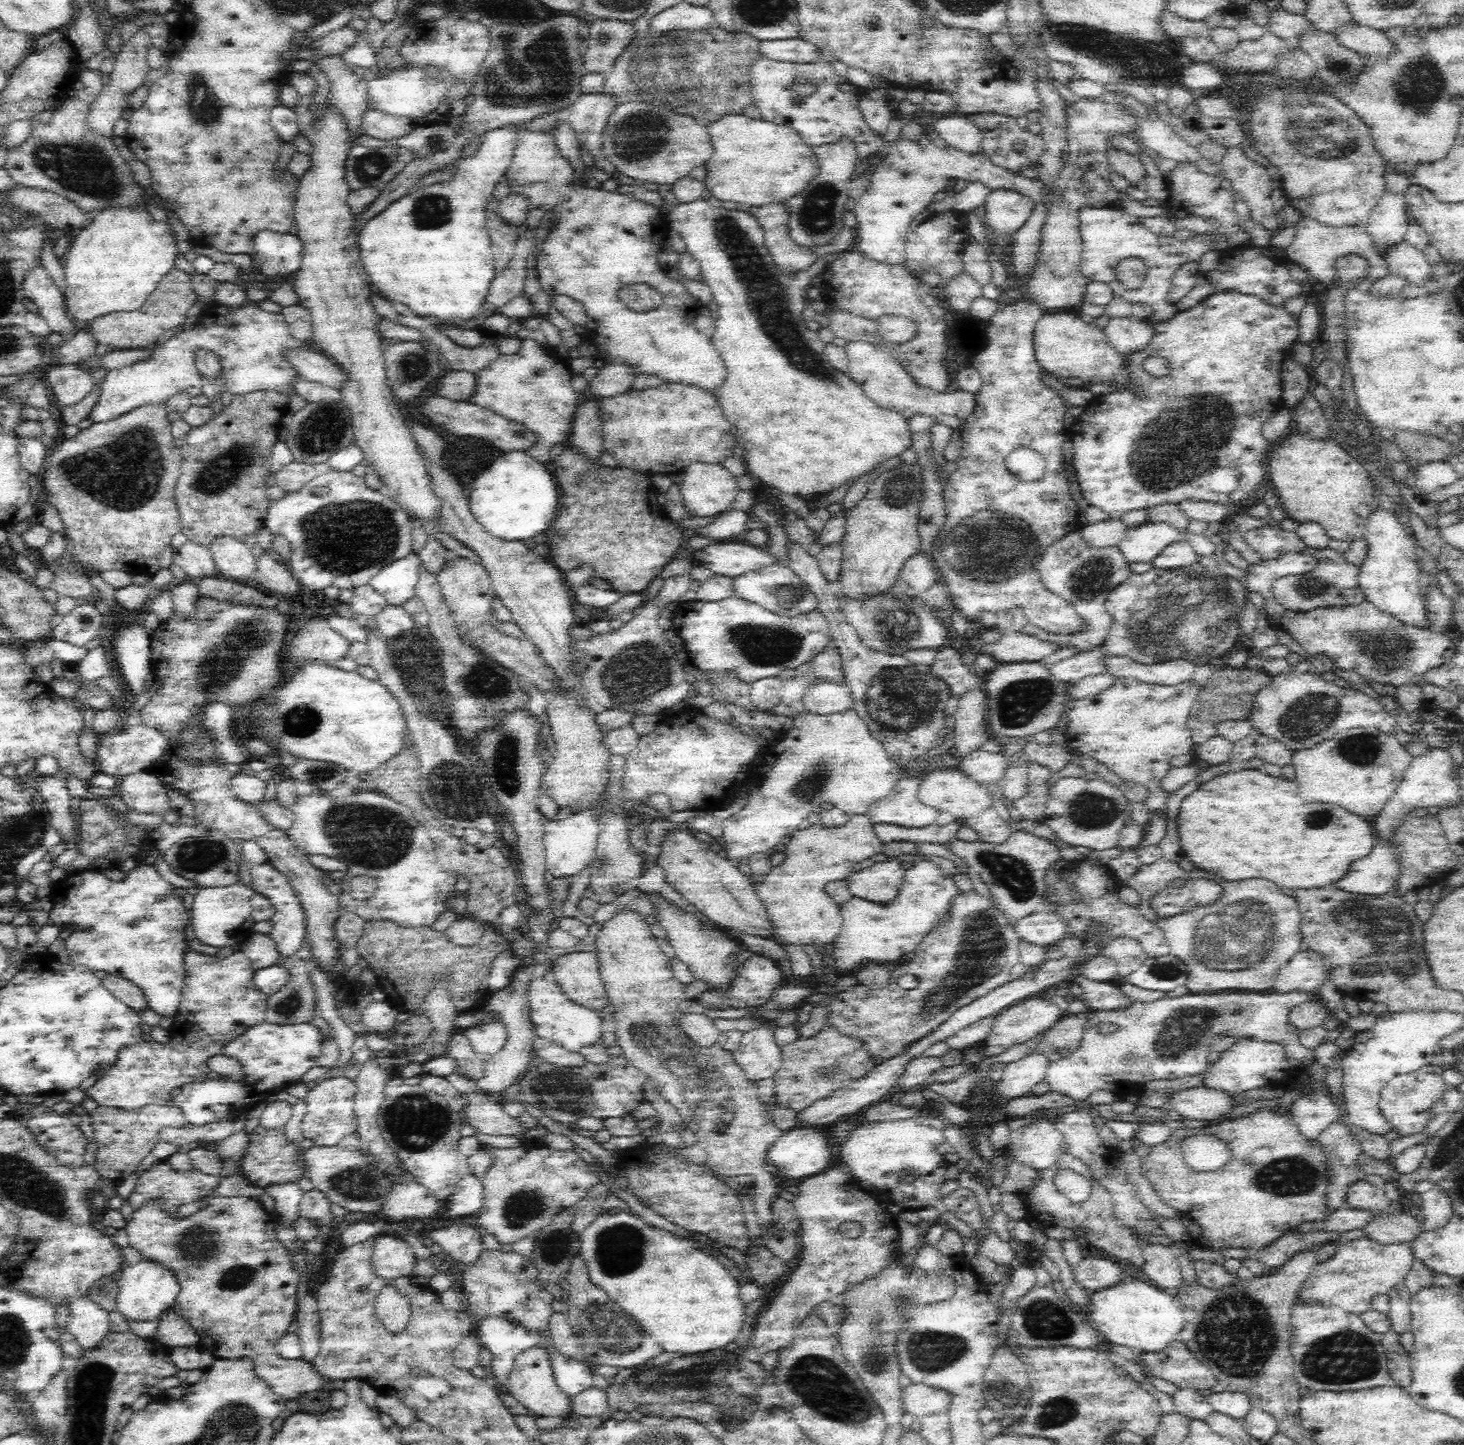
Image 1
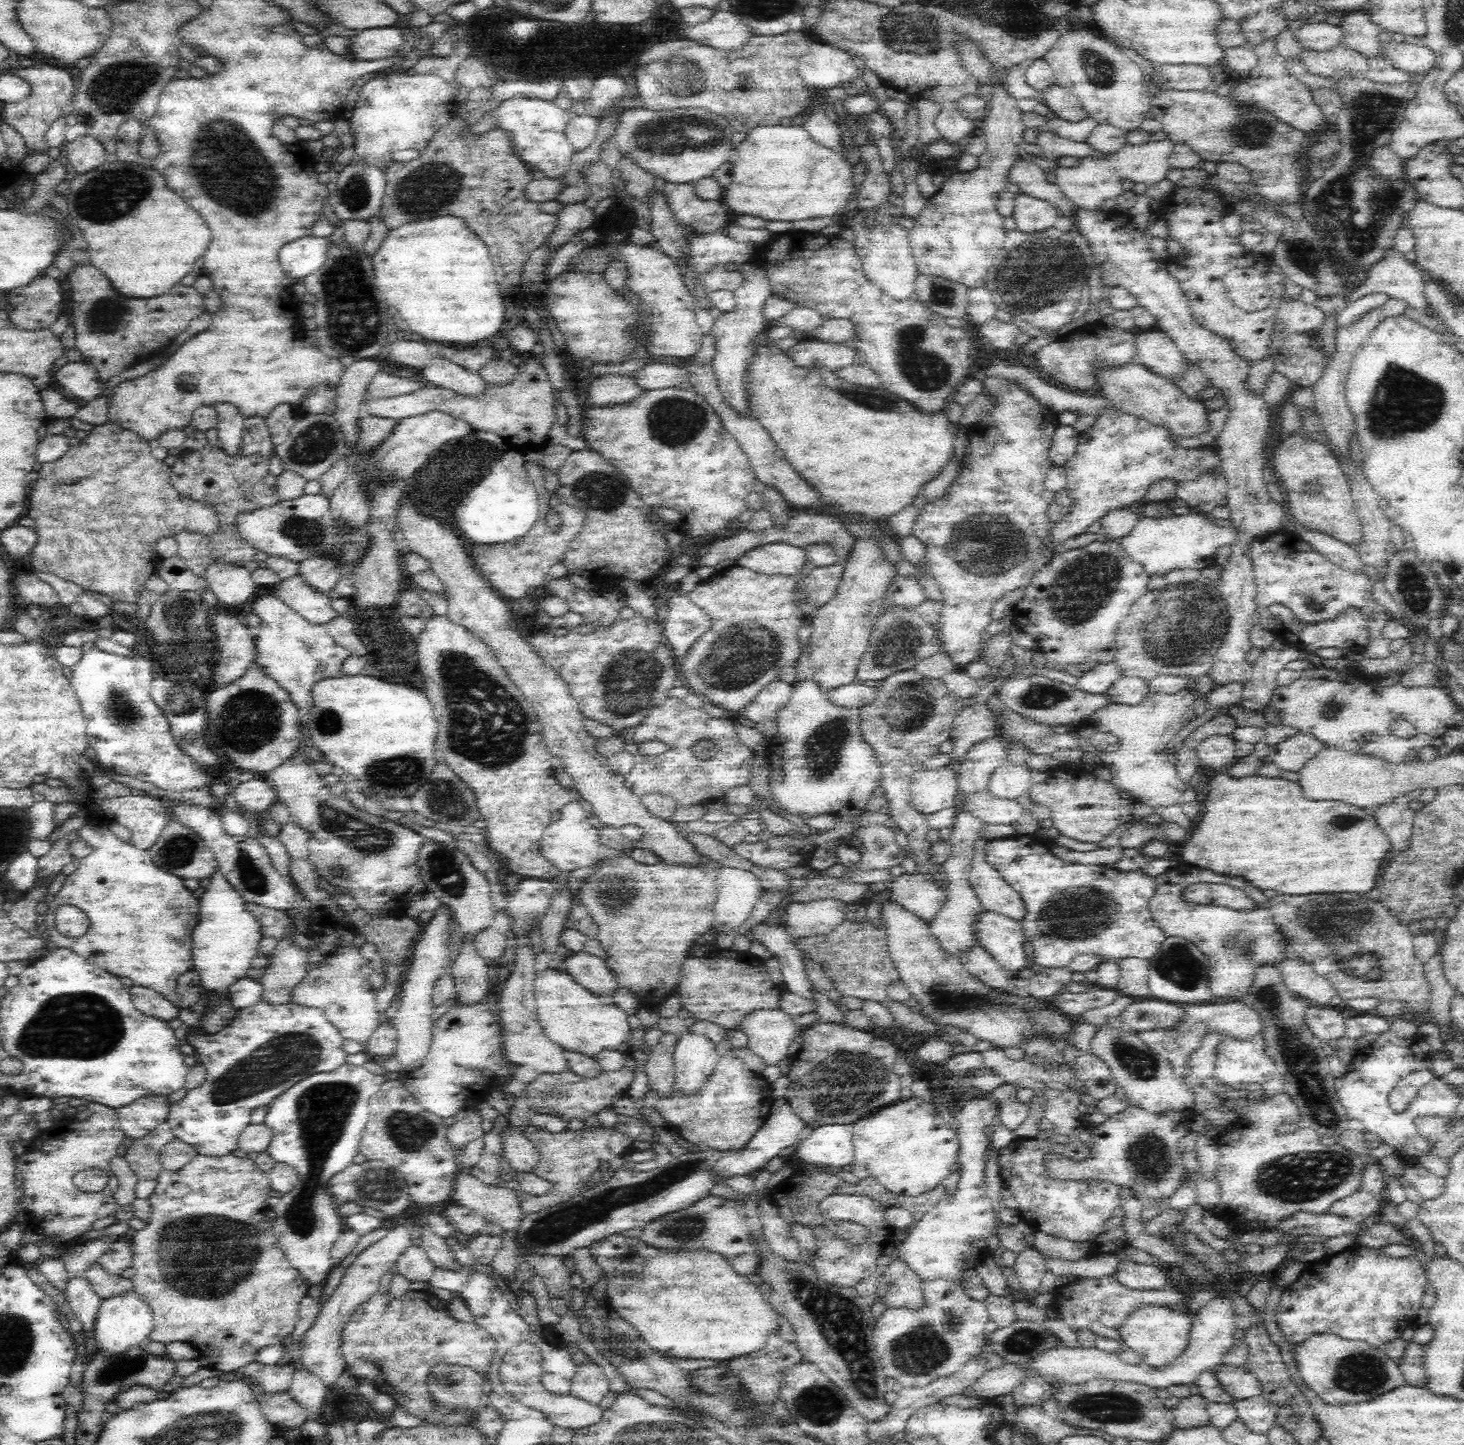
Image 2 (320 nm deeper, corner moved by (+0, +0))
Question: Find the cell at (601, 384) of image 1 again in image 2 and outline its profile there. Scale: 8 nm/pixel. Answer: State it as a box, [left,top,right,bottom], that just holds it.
[632,362,691,390]

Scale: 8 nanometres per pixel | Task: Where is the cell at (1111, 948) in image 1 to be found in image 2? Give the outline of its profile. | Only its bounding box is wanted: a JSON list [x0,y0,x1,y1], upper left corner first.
[1116,958,1151,1000]

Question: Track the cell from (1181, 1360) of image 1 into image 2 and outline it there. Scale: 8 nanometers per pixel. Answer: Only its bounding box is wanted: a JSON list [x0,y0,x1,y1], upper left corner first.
[1215,1366,1262,1402]

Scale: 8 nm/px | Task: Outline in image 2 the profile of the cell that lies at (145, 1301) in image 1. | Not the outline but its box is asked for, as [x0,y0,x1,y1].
[92,1291,153,1358]

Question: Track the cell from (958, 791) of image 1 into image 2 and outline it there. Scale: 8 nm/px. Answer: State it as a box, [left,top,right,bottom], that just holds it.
[957,791,1026,825]

